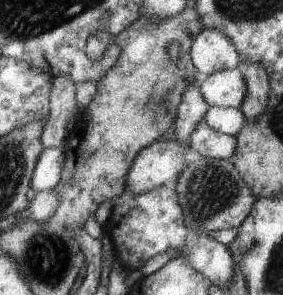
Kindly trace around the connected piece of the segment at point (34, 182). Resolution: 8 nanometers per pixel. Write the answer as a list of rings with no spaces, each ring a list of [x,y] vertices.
[[[52,147],[43,149],[34,167],[30,183],[36,193],[55,188],[61,178],[64,161],[64,148]]]

